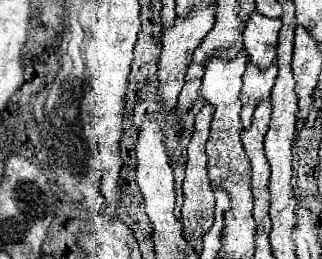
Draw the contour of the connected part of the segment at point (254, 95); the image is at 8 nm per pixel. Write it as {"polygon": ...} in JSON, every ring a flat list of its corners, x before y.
{"polygon":[[251,62,247,64,247,70,243,74,243,90,241,90,241,102,243,102,241,124,243,124,243,128,249,128,257,104,271,96,275,78,277,78,277,64,271,64,265,70,259,70]]}

